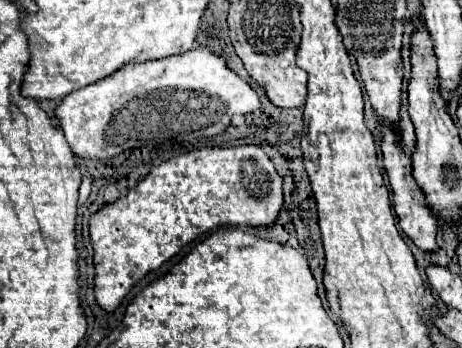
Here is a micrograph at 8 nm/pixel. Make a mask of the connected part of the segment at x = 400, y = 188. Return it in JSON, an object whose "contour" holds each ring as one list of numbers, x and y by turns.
{"contour":[[379,124,379,130,381,130,381,136,383,136,383,160,385,160,385,170,387,170,387,176,389,176,389,184,393,188,393,206,395,206,395,212,399,216,399,226,401,230,413,240,413,244,423,250,423,252,435,252,437,250,437,242,435,242,435,236,437,236,437,220,433,218,431,210,427,208,425,200,423,200,423,192,419,190,419,186,415,184,413,176,411,176,411,158,403,146,401,140,397,140,393,128,389,128,387,124]]}

